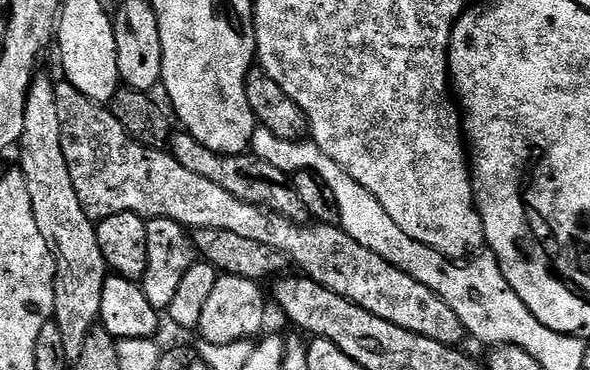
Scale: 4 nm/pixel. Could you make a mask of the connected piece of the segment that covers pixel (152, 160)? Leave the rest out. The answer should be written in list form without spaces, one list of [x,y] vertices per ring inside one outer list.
[[[60,81],[55,87],[57,96],[57,116],[61,116],[61,148],[65,152],[65,160],[72,166],[73,188],[77,188],[77,200],[81,200],[81,208],[93,220],[102,220],[109,216],[117,216],[117,212],[133,212],[144,220],[149,218],[168,218],[177,220],[181,225],[204,230],[205,228],[221,228],[229,232],[237,232],[237,236],[246,236],[249,240],[257,240],[257,244],[269,244],[269,248],[277,248],[277,252],[289,256],[292,263],[300,266],[306,277],[317,280],[325,288],[337,292],[337,296],[345,296],[353,304],[365,308],[365,312],[373,312],[373,316],[381,316],[381,320],[389,320],[389,324],[397,324],[397,328],[405,328],[414,334],[429,336],[429,340],[437,340],[446,346],[458,347],[459,341],[465,338],[465,331],[457,312],[441,300],[437,292],[433,292],[421,280],[413,280],[401,268],[389,264],[377,252],[369,252],[353,236],[343,231],[339,224],[311,224],[315,226],[299,226],[294,218],[254,206],[245,200],[233,196],[233,192],[225,192],[221,184],[213,184],[213,180],[205,180],[205,176],[197,176],[197,172],[189,172],[189,168],[177,164],[173,155],[163,148],[144,146],[135,141],[131,134],[117,120],[106,105],[95,102],[83,95],[73,83]]]

